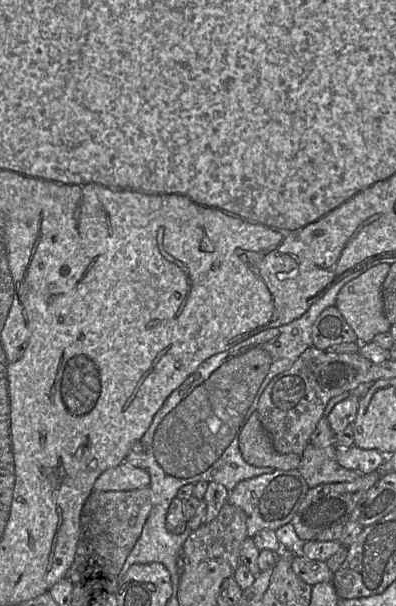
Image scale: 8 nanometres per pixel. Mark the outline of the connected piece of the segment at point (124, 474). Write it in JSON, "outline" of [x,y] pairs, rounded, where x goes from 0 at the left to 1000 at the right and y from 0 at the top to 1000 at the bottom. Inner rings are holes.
{"outline":[[[313,761],[308,766],[260,779],[237,799],[245,812],[331,810],[376,805],[379,784],[359,774]]]}

